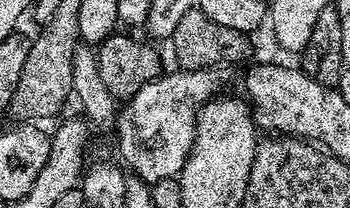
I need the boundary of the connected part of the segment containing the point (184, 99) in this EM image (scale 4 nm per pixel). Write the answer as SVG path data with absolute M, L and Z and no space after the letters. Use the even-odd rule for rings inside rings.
M210 68L175 71L142 86L116 117L114 137L124 159L123 167L149 186L162 179L179 177L196 137L196 116L221 91L219 71Z

